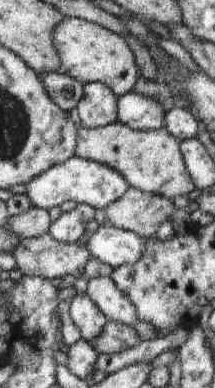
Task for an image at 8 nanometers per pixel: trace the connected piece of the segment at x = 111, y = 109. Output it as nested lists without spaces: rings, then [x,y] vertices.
[[[103,82],[87,83],[86,97],[75,113],[80,124],[102,128],[120,122],[120,100],[117,92]]]

